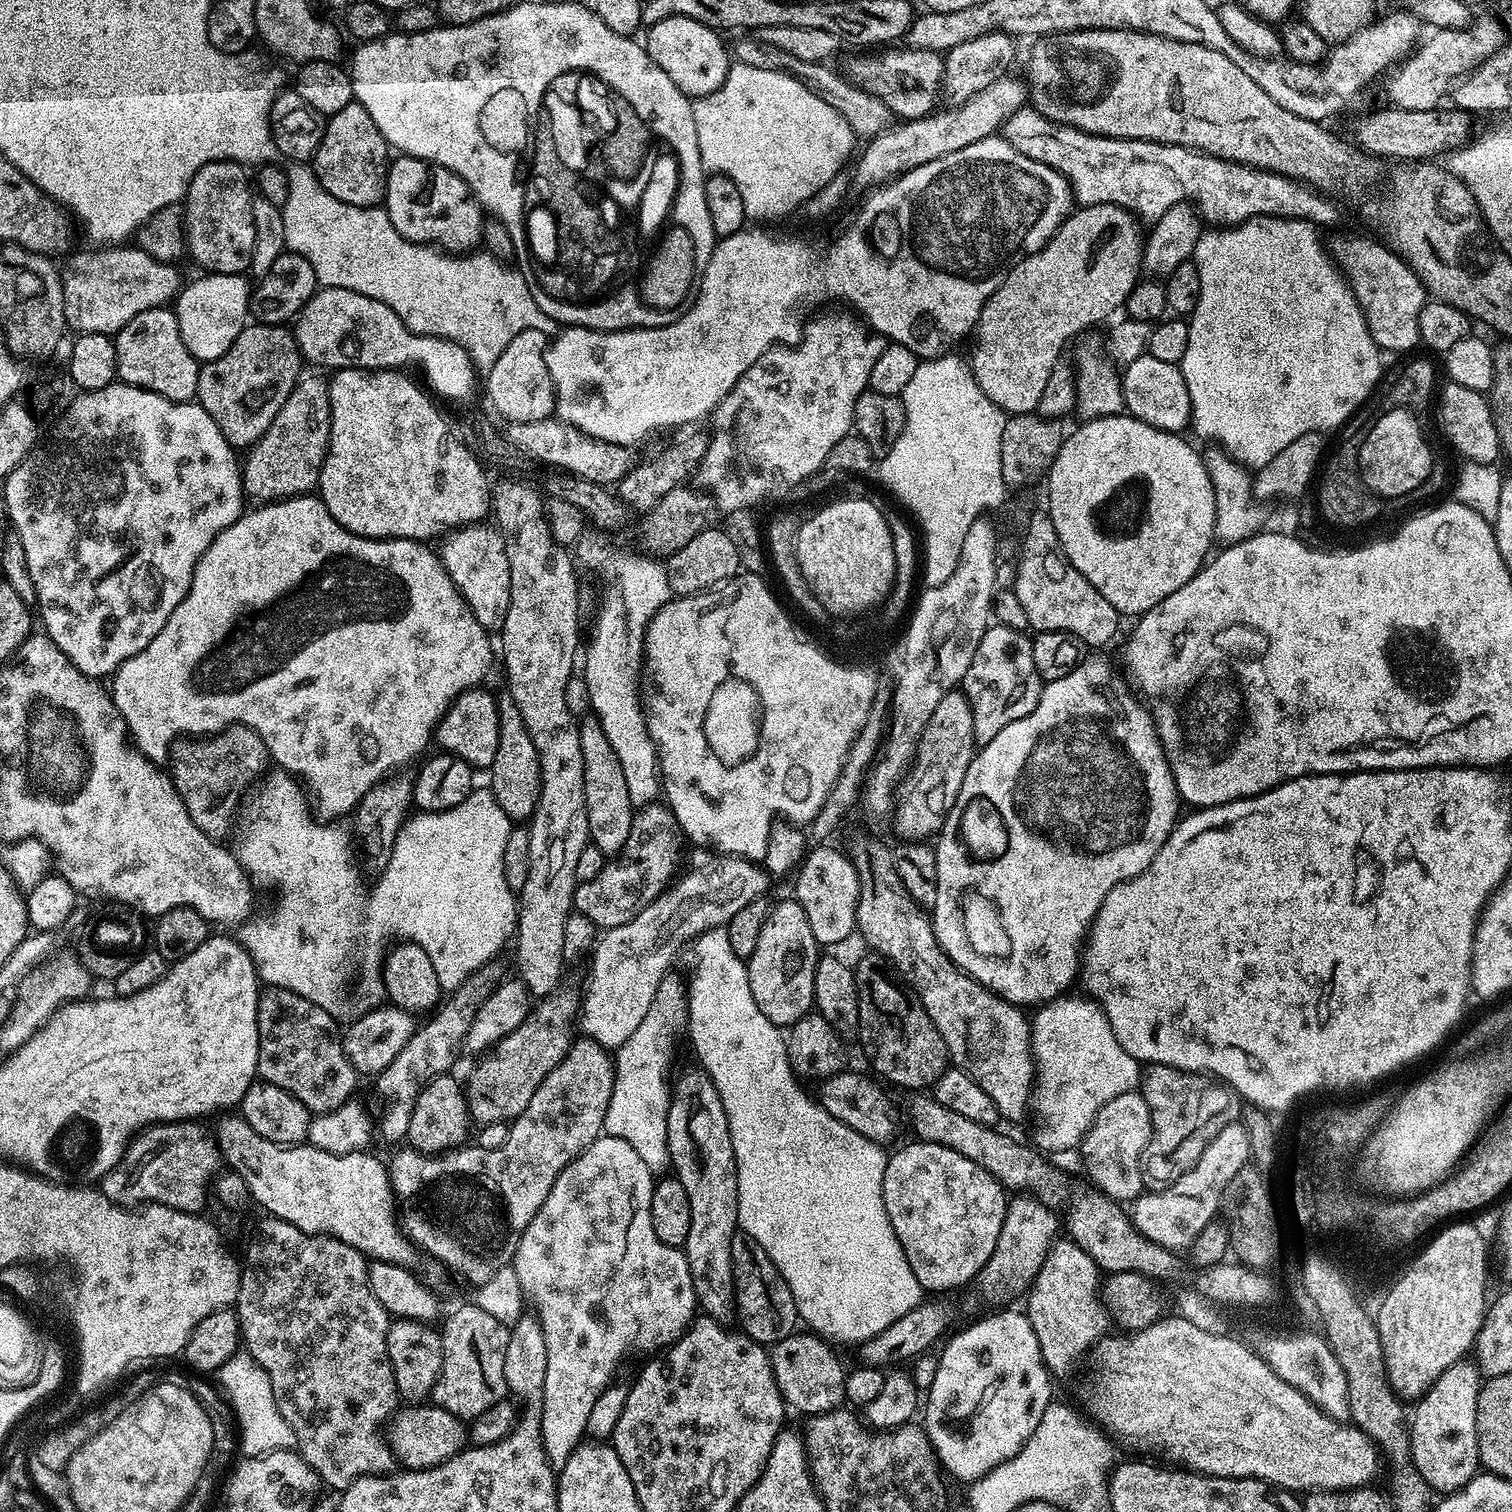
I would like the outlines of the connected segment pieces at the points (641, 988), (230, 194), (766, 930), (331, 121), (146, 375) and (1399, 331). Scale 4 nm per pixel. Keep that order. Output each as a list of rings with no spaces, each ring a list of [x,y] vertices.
[[[727,854],[715,858],[693,872],[685,871],[646,910],[622,926],[607,929],[597,939],[590,956],[592,973],[588,976],[588,992],[586,988],[578,1017],[587,1039],[597,1040],[609,1050],[621,1048],[626,1038],[638,1030],[638,1022],[646,1018],[658,986],[669,975],[668,967],[684,944],[686,948],[703,932],[723,929],[742,906],[750,906],[750,902],[765,895],[770,876],[759,863]]]
[[[209,160],[206,166],[194,174],[188,193],[182,201],[184,205],[184,238],[186,252],[201,264],[205,273],[244,274],[251,269],[254,254],[254,214],[252,213],[253,189],[245,165],[234,160]]]
[[[788,898],[781,904],[773,903],[762,926],[762,934],[758,934],[758,946],[746,962],[750,994],[754,994],[758,1010],[762,1010],[770,1022],[791,1026],[813,1011],[814,976],[821,955],[821,945],[814,938],[814,930],[810,930],[810,922],[806,922],[806,910],[802,910],[800,903],[795,898]]]
[[[358,102],[342,106],[338,114],[327,117],[322,142],[310,163],[316,170],[318,182],[338,202],[359,208],[375,208],[383,201],[384,187],[388,181],[390,145],[374,126],[374,118]]]
[[[171,307],[150,308],[134,314],[119,332],[116,341],[116,375],[123,383],[162,394],[162,398],[191,401],[198,390],[201,361],[186,350],[178,330],[178,318]]]
[[[1340,236],[1336,240],[1334,260],[1350,281],[1376,345],[1385,353],[1408,352],[1420,344],[1418,318],[1426,303],[1426,289],[1405,260],[1400,259],[1387,243],[1376,240]]]

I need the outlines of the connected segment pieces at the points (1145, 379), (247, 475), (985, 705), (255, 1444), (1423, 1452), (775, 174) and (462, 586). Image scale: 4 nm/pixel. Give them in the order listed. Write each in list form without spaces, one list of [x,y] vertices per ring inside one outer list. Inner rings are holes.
[[[1150,355],[1134,358],[1122,372],[1124,386],[1124,407],[1127,415],[1146,422],[1163,432],[1183,433],[1192,420],[1192,402],[1190,390],[1184,381],[1179,367],[1170,362],[1162,362]]]
[[[308,366],[301,371],[300,377],[296,380],[294,390],[290,390],[290,398],[286,398],[286,402],[282,402],[282,410],[278,410],[278,414],[274,414],[274,422],[270,422],[270,426],[266,430],[266,434],[257,440],[251,448],[247,449],[245,459],[242,464],[242,479],[244,481],[244,490],[249,497],[252,496],[256,499],[256,502],[276,502],[281,498],[291,498],[293,496],[302,496],[311,493],[313,489],[320,483],[320,467],[324,465],[324,459],[328,453],[328,439],[330,438],[330,426],[332,425],[332,419],[330,418],[330,390],[328,389],[329,377],[325,375],[319,367]]]
[[[1004,624],[989,626],[982,634],[982,642],[978,642],[978,650],[974,650],[974,658],[962,681],[962,691],[970,702],[974,718],[977,745],[988,744],[990,738],[1010,726],[1010,722],[1026,718],[1026,714],[1038,706],[1041,687],[1042,681],[1032,657],[1031,639]]]
[[[237,1351],[236,1355],[221,1366],[218,1373],[218,1388],[232,1403],[232,1412],[236,1415],[236,1424],[240,1427],[240,1448],[245,1457],[265,1456],[267,1452],[286,1452],[296,1447],[294,1430],[282,1418],[278,1406],[274,1402],[274,1390],[270,1386],[270,1378],[262,1366],[247,1351]]]
[[[1475,1363],[1455,1364],[1419,1399],[1416,1413],[1411,1413],[1412,1464],[1418,1474],[1426,1478],[1433,1493],[1451,1494],[1460,1491],[1481,1467],[1476,1429],[1481,1387],[1482,1373]]]
[[[733,63],[722,86],[710,94],[695,97],[692,109],[705,173],[725,176],[738,186],[744,214],[749,221],[776,220],[779,216],[795,213],[849,163],[854,135],[846,118],[790,72]]]
[[[479,523],[455,529],[447,537],[449,540],[444,544],[442,559],[444,569],[447,570],[450,578],[455,582],[456,589],[462,594],[462,598],[468,604],[468,609],[472,611],[474,618],[478,618],[478,622],[485,632],[496,634],[504,627],[506,610],[510,610],[510,562],[506,562],[504,540],[500,537],[499,531],[492,526],[484,527],[483,523]]]

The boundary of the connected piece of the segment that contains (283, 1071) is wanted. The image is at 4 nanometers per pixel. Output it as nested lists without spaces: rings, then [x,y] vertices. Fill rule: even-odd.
[[[267,987],[260,994],[256,1021],[259,1036],[256,1071],[261,1081],[286,1090],[292,1097],[298,1098],[308,1108],[309,1113],[315,1115],[332,1112],[353,1097],[351,1094],[356,1082],[360,1080],[359,1075],[343,1052],[337,1021],[320,1006],[290,990]]]

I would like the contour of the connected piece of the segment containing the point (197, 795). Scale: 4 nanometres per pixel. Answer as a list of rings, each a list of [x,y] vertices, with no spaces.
[[[233,722],[215,734],[177,739],[171,745],[166,768],[178,790],[178,798],[182,798],[186,806],[186,814],[190,814],[190,822],[194,822],[202,834],[220,842],[225,839],[223,836],[227,830],[229,833],[234,811],[242,798],[240,792],[261,775],[260,770],[269,760],[270,753],[264,744],[264,737],[253,728]]]

